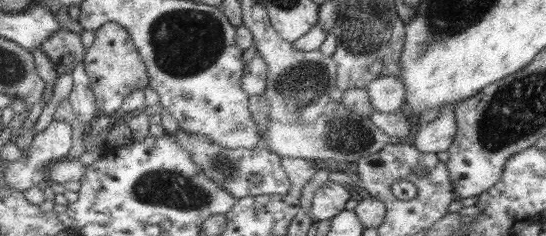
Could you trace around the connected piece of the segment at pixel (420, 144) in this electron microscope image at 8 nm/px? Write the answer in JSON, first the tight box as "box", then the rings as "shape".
{"box":[411,105,456,153],"shape":[[[445,105],[434,121],[417,127],[411,145],[421,153],[441,153],[453,144],[456,133],[456,123],[452,105]]]}

